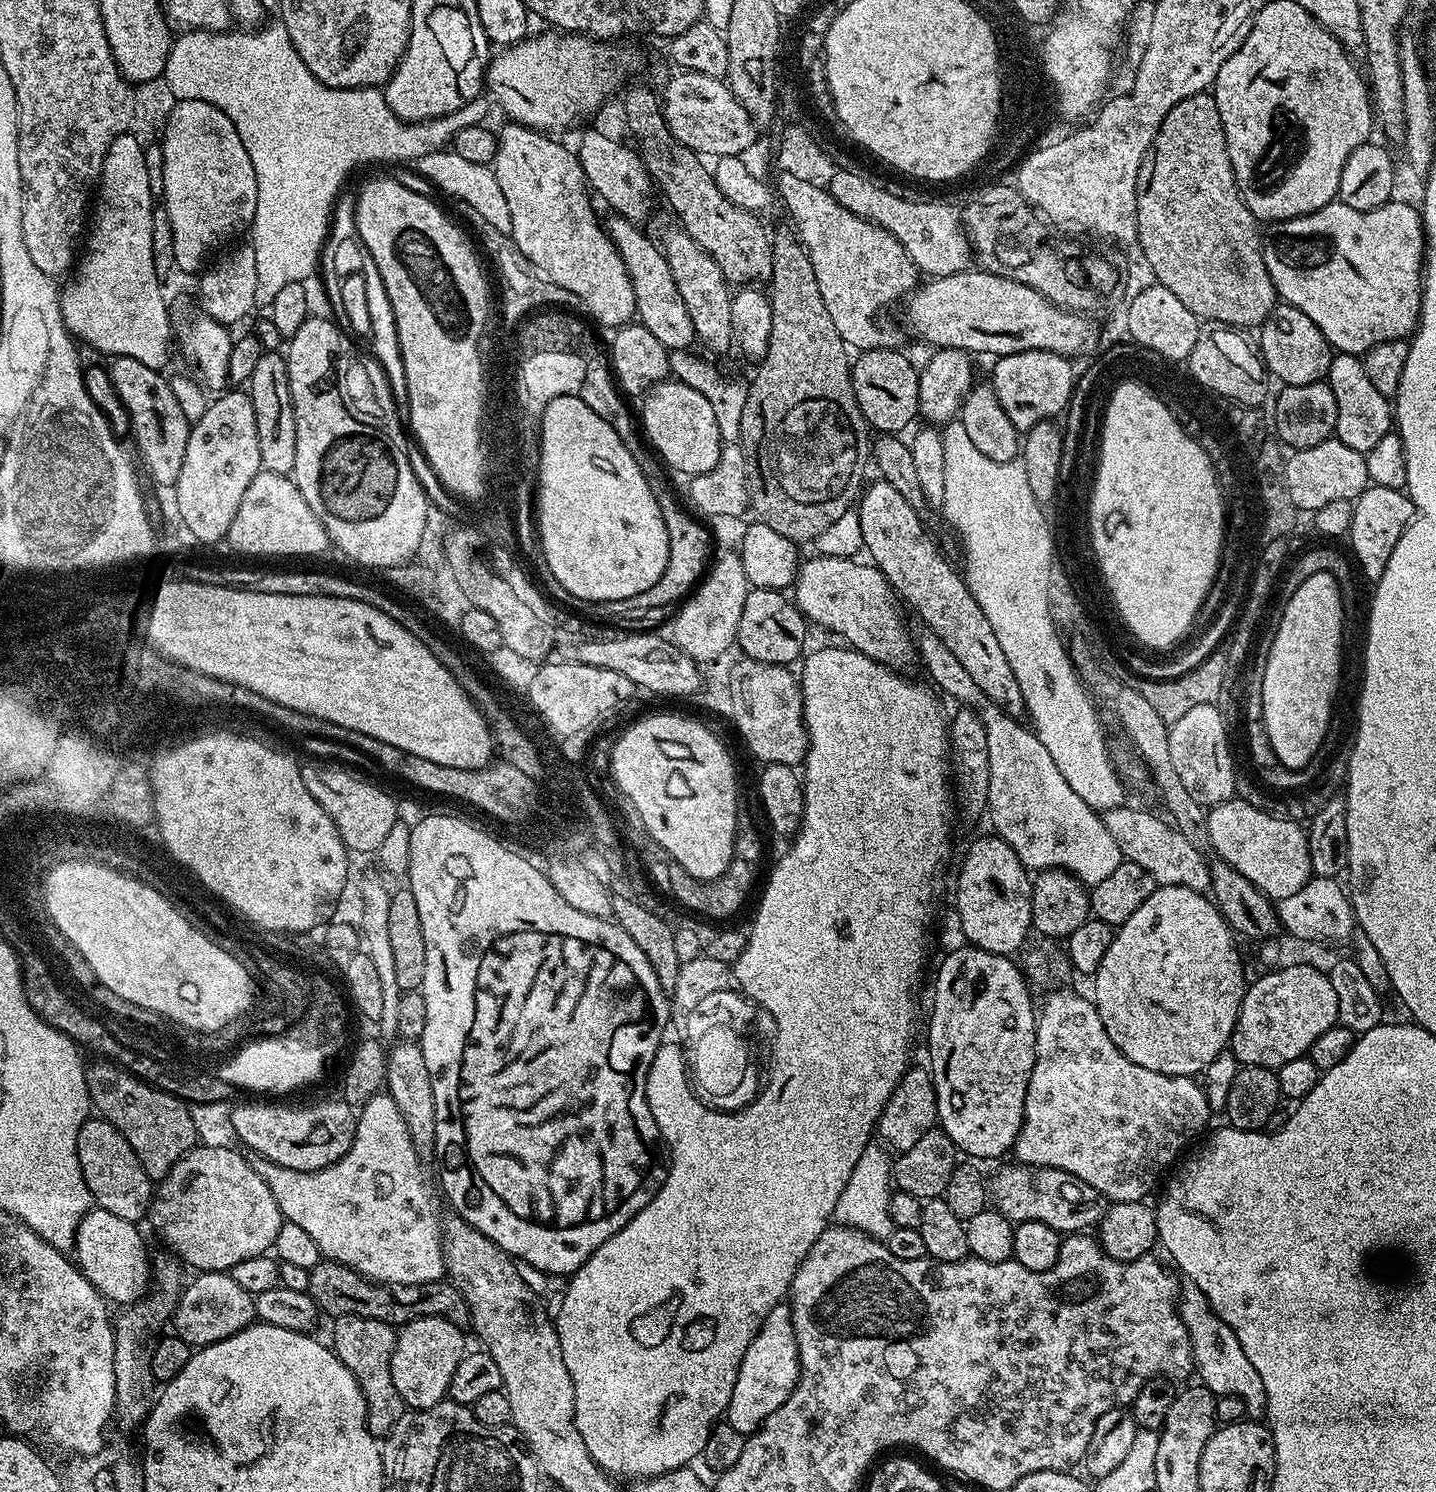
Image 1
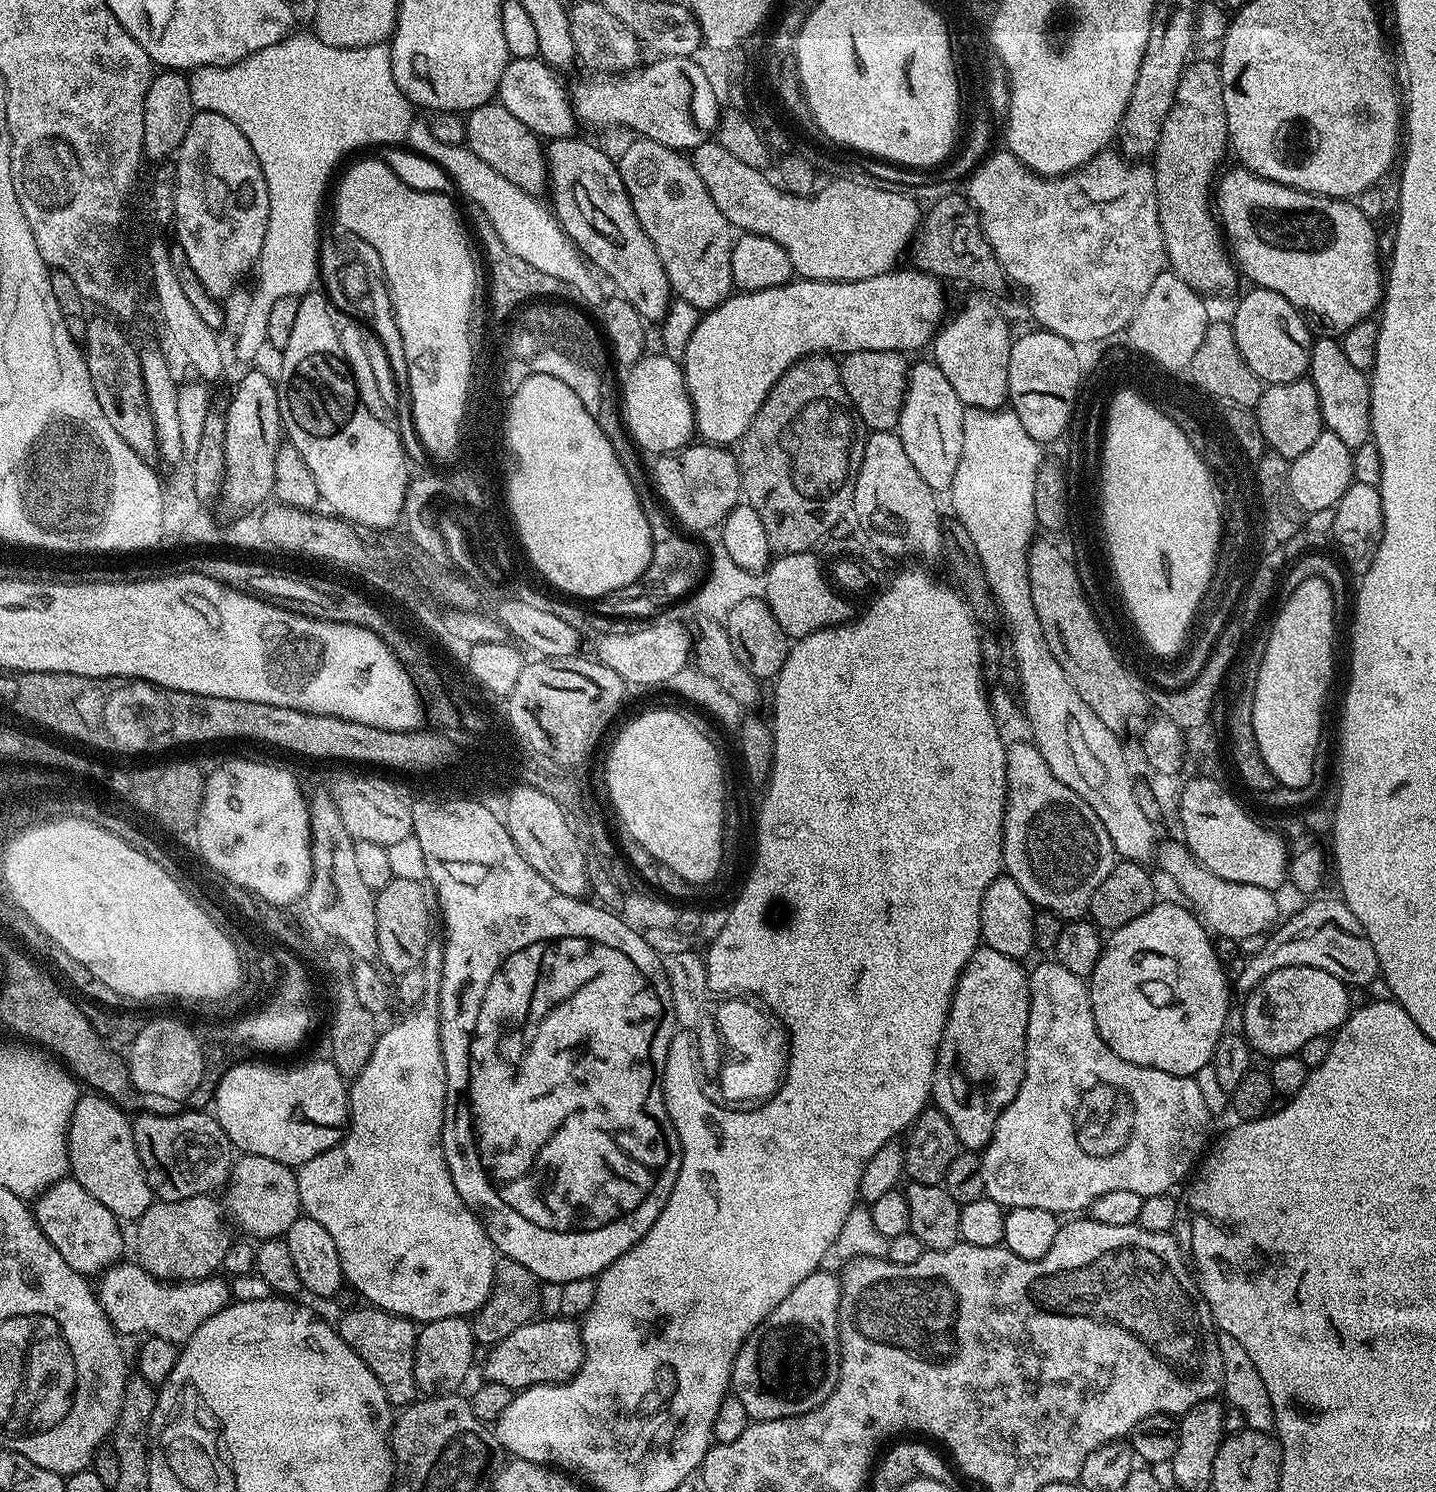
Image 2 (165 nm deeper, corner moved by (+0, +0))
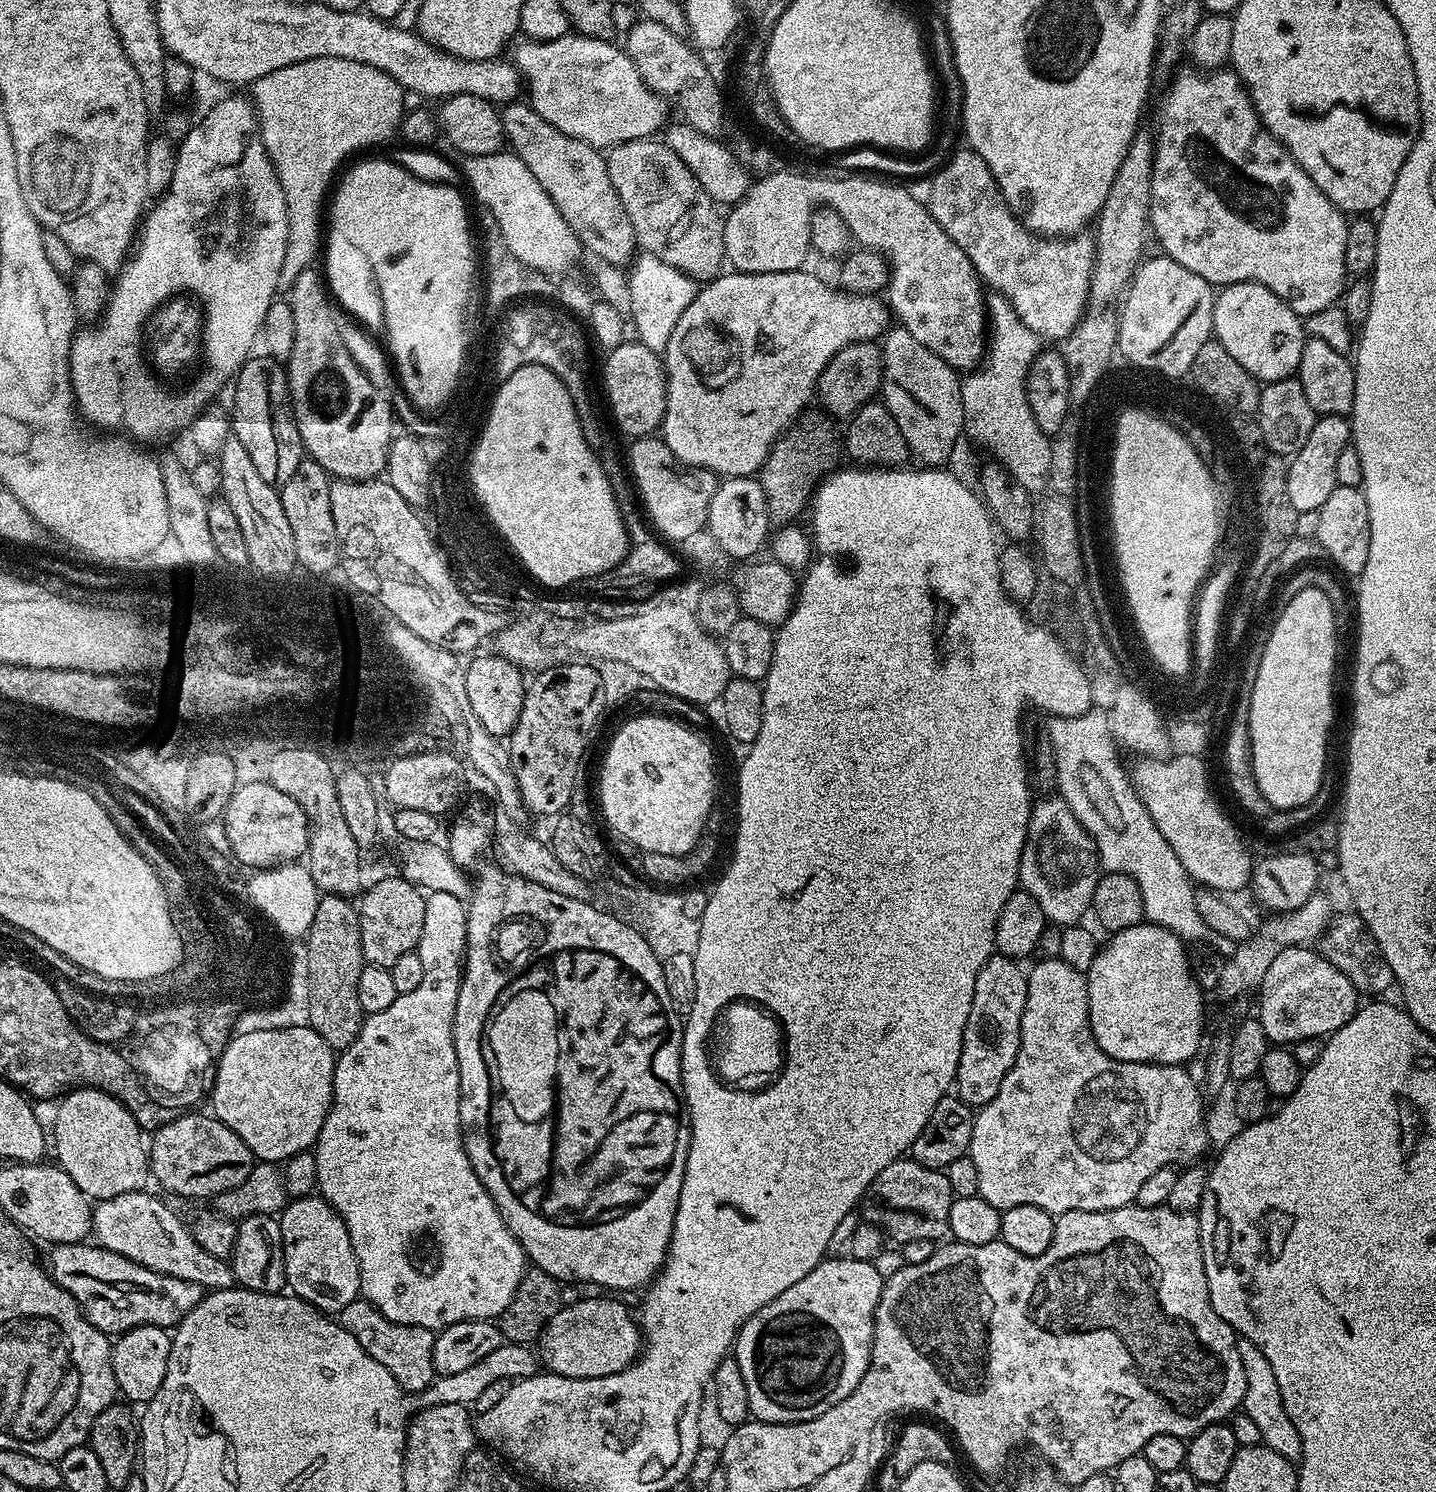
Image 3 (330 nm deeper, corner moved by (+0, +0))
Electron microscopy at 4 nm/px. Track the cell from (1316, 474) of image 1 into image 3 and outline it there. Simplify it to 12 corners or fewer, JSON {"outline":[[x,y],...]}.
{"outline":[[1320,416],[1287,461],[1294,509],[1319,512],[1338,486],[1348,416]]}

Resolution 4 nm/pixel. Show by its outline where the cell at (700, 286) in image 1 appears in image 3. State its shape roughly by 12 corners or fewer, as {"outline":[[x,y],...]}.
{"outline":[[663,141],[609,149],[639,249],[696,282],[726,262],[724,216]]}

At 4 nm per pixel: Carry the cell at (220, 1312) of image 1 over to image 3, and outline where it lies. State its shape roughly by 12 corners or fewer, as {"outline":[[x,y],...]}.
{"outline":[[92,1242],[46,1267],[105,1334],[175,1329],[205,1289]]}

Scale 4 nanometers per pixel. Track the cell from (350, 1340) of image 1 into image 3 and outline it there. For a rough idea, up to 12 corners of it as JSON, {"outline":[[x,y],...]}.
{"outline":[[357,1298],[338,1322],[393,1384],[425,1392],[436,1379],[436,1332],[390,1322]]}

